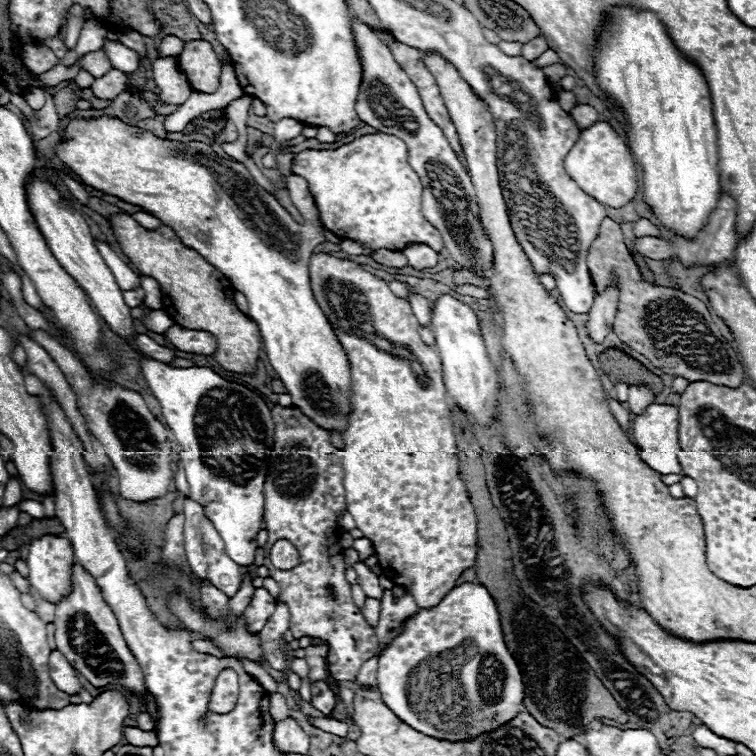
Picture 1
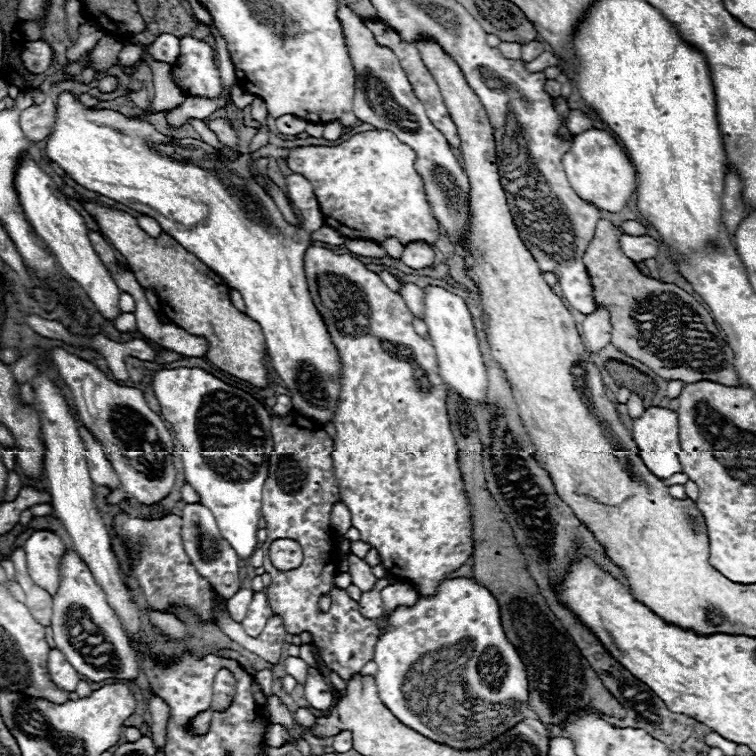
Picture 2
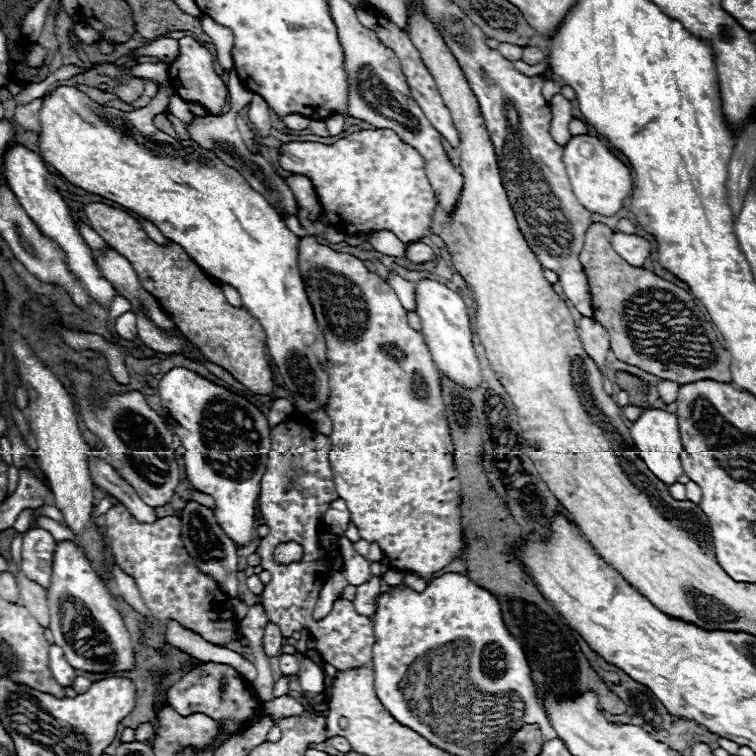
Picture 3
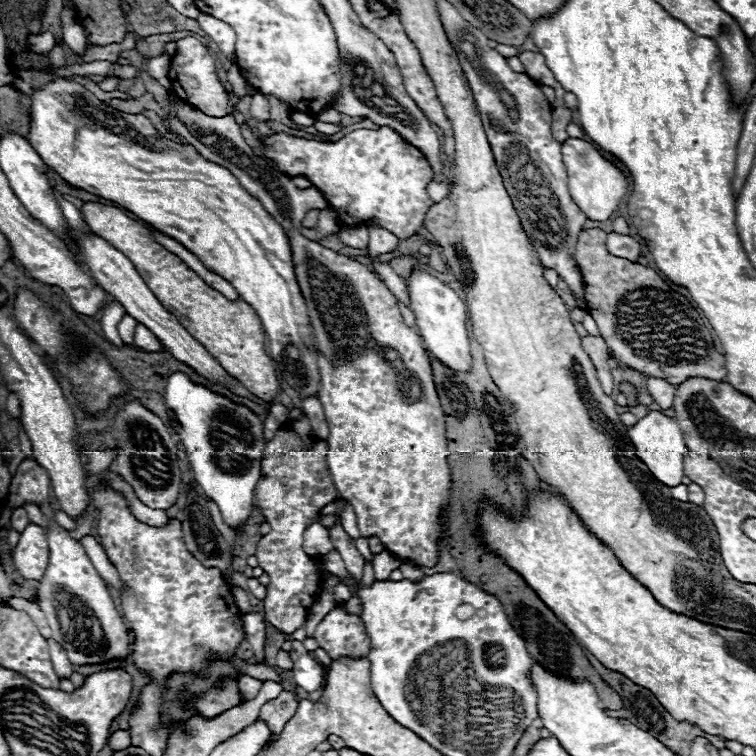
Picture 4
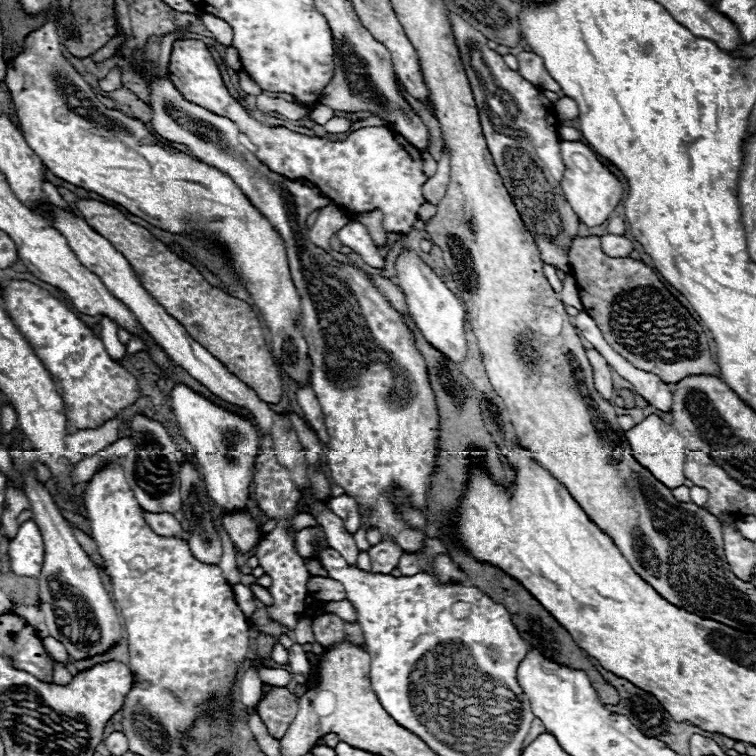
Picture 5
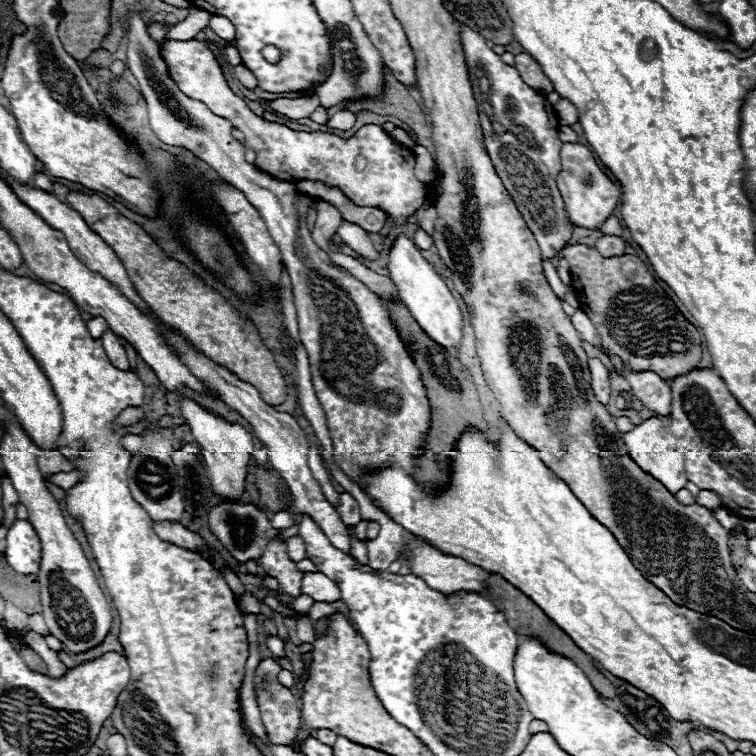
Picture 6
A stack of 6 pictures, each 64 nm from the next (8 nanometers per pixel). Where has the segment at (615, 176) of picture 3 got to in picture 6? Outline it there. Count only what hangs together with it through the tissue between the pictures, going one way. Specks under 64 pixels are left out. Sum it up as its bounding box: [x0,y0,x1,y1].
[556,142,622,230]

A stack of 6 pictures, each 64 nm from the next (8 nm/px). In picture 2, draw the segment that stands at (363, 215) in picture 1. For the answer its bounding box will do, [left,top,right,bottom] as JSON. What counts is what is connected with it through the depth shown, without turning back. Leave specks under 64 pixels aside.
[286,130,438,244]

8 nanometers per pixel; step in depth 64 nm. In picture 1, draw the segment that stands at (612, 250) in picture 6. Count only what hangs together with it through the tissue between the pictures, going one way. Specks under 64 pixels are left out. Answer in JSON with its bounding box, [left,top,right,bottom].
[632,194,736,266]

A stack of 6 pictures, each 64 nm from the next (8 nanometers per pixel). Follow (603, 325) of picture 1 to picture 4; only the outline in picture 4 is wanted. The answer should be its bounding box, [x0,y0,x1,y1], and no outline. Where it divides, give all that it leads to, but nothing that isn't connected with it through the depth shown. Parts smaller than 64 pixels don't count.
[582,338,614,396]

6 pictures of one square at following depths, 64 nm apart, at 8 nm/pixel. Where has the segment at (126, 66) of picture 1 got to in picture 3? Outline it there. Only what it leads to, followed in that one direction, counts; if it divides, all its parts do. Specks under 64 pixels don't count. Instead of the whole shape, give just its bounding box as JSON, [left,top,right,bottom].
[128,38,178,64]

